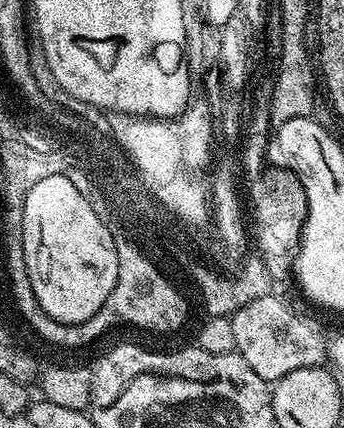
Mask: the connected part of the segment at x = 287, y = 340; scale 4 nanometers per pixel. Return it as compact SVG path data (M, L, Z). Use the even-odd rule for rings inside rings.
M276 296L254 299L230 318L235 352L269 383L282 380L295 369L323 366L328 356L325 334L318 334L312 324L295 319L291 307L284 309L281 305L282 300Z

